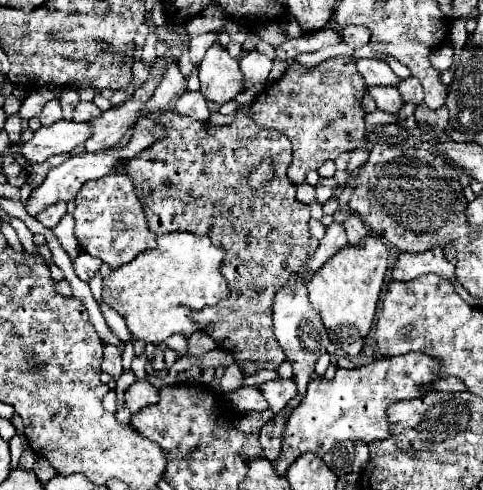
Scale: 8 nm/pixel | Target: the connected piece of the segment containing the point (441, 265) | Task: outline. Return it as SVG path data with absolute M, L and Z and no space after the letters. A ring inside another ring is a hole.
M431 247L423 253L401 253L393 265L393 279L397 281L411 281L415 277L435 273L443 279L453 279L455 269L453 265L443 257L441 247Z

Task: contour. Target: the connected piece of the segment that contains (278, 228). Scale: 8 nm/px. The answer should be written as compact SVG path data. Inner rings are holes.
M241 109L235 113L231 125L211 125L209 121L193 121L189 117L181 117L173 111L167 111L157 117L161 125L165 125L165 135L149 145L149 149L141 151L137 157L129 159L125 165L125 173L131 179L139 201L147 213L149 229L157 237L173 231L187 231L195 235L207 235L215 245L227 251L221 273L227 281L231 297L219 301L213 307L205 307L199 313L193 313L195 323L209 333L217 343L217 347L229 351L237 363L265 363L265 369L277 369L285 355L273 337L273 299L293 277L301 277L305 273L307 261L315 255L319 241L309 233L309 207L295 199L295 185L287 179L287 169L292 159L292 145L289 139L277 131L261 131ZM265 159L271 159L275 169L275 177L263 187L251 187L247 177L257 165Z

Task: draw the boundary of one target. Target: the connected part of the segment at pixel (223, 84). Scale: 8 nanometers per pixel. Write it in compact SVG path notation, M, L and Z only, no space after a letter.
M219 45L207 49L199 65L199 81L205 99L219 105L235 99L245 89L239 61Z

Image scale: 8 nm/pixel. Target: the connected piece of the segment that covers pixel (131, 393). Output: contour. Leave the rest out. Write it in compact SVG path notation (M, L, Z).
M135 381L131 389L125 393L125 405L131 413L141 411L143 407L155 405L159 401L159 391L149 381Z

